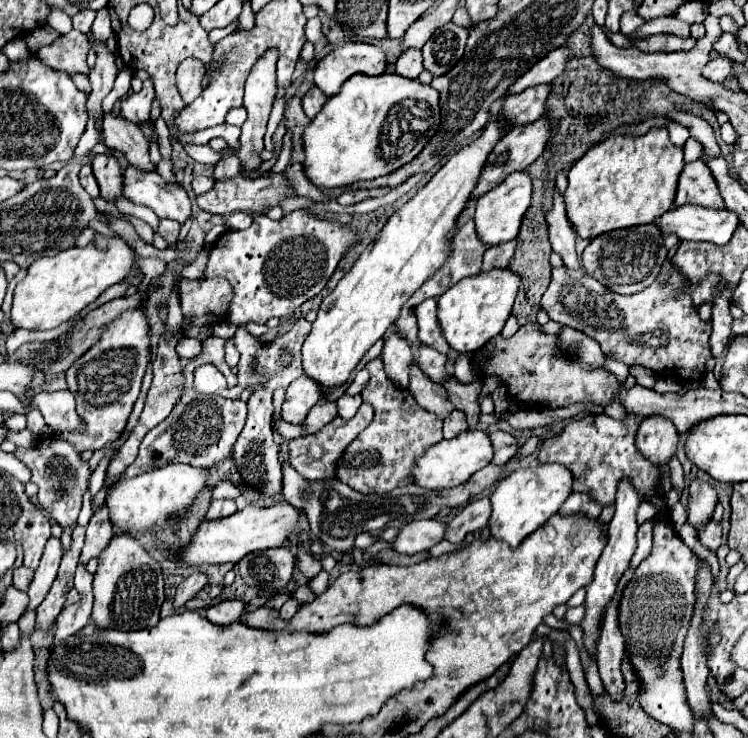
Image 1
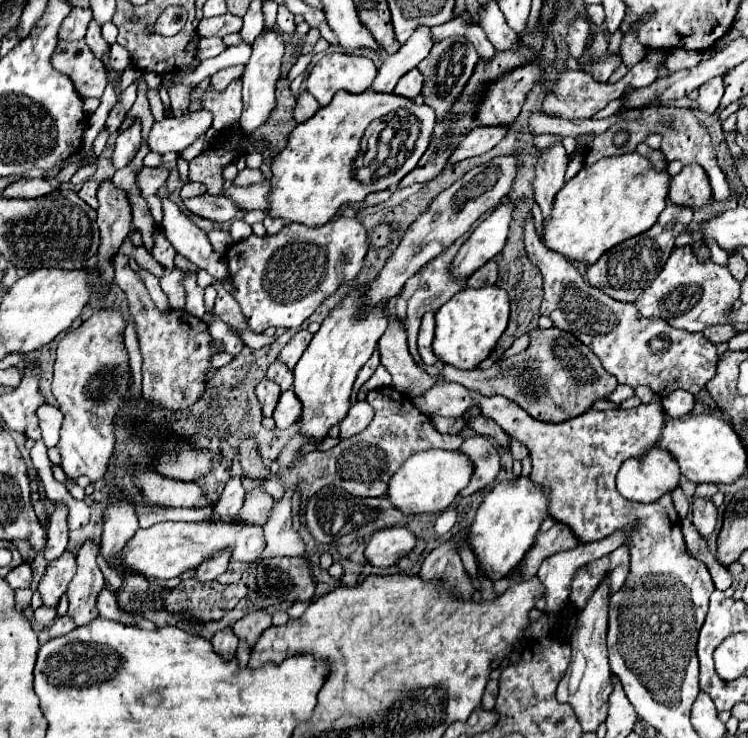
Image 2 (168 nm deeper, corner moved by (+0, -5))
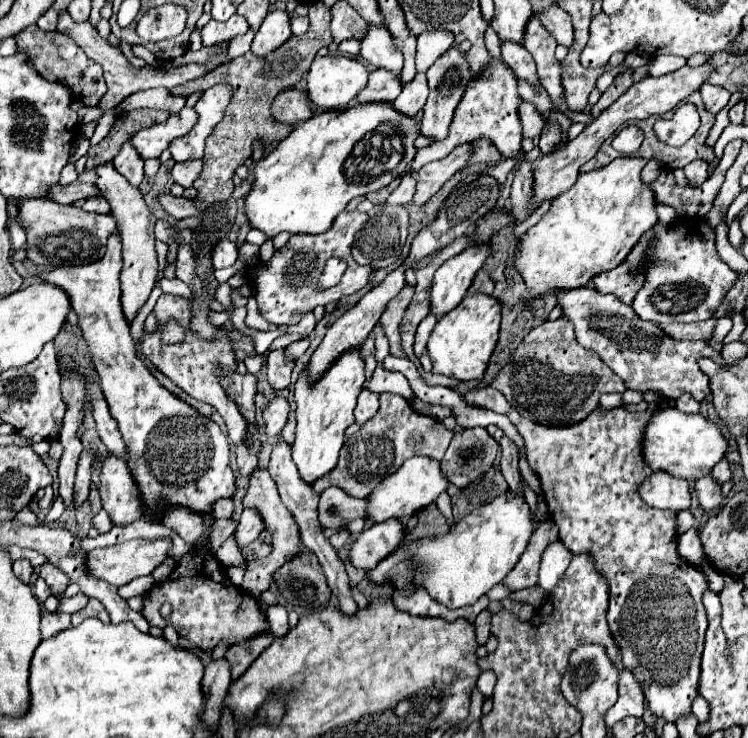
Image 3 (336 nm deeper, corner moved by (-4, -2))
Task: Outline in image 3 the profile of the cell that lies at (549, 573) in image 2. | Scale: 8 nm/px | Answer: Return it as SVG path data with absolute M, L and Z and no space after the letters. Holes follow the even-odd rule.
M556 540L554 544L548 544L542 556L540 572L538 572L538 586L546 594L552 592L552 586L556 586L562 572L568 568L570 560L572 560L572 552L560 540Z

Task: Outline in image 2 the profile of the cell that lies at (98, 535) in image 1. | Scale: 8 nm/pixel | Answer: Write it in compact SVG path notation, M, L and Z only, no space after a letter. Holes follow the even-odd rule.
M88 539L78 551L78 571L68 587L68 615L76 625L84 625L98 615L96 595L104 587L104 577L96 563L98 549L98 543L94 539Z

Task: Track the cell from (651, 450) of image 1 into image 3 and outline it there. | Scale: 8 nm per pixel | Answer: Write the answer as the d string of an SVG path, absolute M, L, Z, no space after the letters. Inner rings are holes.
M654 472L650 478L646 478L640 486L640 496L648 506L672 512L688 510L692 504L688 482L666 472Z

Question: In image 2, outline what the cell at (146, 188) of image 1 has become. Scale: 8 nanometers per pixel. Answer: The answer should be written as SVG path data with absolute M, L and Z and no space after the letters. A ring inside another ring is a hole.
M162 197L162 213L162 231L166 233L174 249L200 269L206 269L212 277L224 279L228 265L224 263L224 255L212 251L206 233L198 229L170 197Z

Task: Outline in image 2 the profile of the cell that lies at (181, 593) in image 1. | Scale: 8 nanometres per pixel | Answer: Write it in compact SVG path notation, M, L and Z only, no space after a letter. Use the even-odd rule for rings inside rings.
M216 553L212 559L206 559L198 569L194 579L198 581L214 581L218 575L222 575L228 567L230 555L228 553Z

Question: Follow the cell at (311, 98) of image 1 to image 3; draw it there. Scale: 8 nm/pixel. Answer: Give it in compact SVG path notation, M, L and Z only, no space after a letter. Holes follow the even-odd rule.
M290 88L280 92L280 96L276 96L270 112L274 120L280 120L284 124L298 124L312 118L312 112L308 106L310 106L310 100L306 92Z

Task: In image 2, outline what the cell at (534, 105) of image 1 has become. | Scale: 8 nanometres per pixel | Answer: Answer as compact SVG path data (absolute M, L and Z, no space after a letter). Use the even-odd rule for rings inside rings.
M474 127L458 145L458 149L452 153L448 163L456 163L468 157L482 155L490 151L496 143L502 141L502 137L508 133L508 127Z

